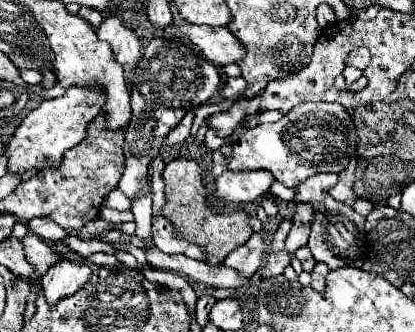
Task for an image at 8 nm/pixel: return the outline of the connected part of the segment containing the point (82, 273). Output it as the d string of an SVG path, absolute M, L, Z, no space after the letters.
M60 257L58 265L52 265L42 277L42 289L46 301L54 303L82 289L82 285L92 277L92 269L86 263L74 263L68 257Z

